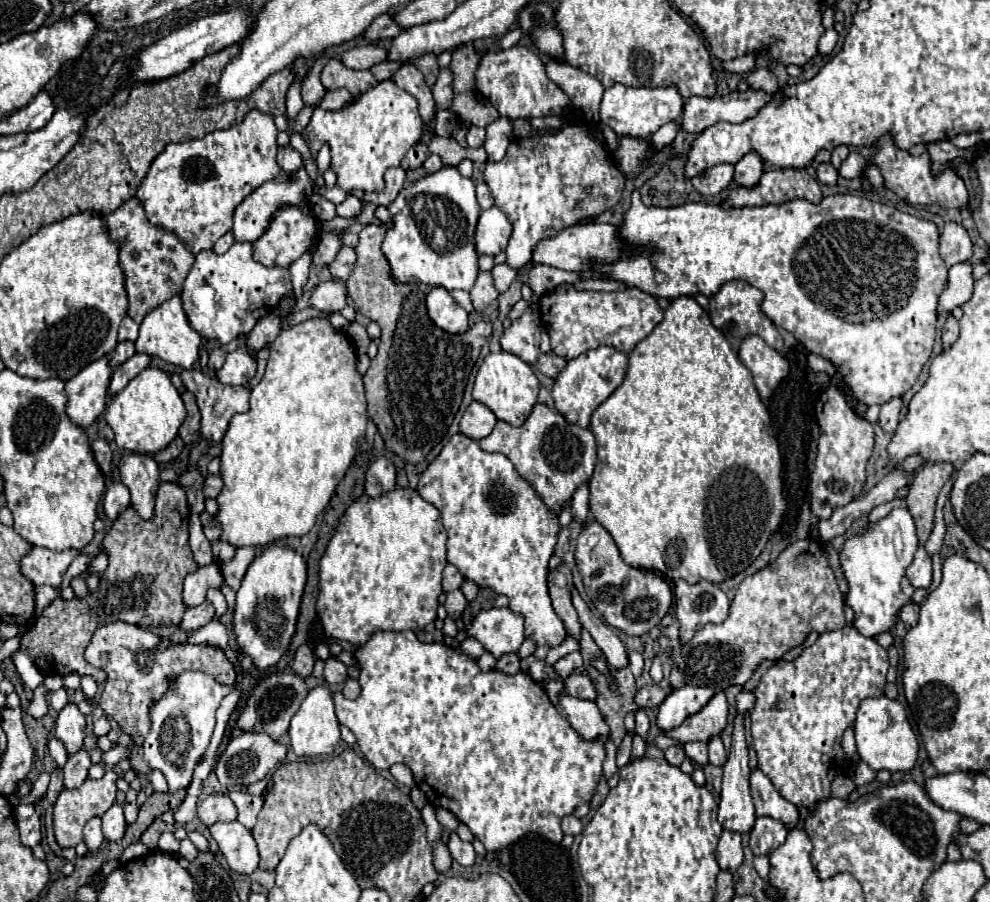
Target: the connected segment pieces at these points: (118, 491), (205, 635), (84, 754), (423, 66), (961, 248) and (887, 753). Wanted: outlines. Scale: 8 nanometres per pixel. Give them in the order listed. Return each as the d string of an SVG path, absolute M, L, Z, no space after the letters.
M112 482L104 494L102 500L104 506L104 514L110 520L116 520L120 516L120 512L124 512L130 506L130 492L122 482Z
M212 620L186 638L186 644L208 644L226 650L230 642L230 628L220 620Z
M78 750L72 754L64 766L64 786L66 788L76 788L88 778L88 768L90 768L90 752L88 750Z
M422 56L420 60L412 60L412 64L418 66L418 70L422 70L428 86L434 86L438 76L438 56Z
M956 222L946 224L940 234L940 258L944 260L944 264L950 268L954 264L966 262L970 256L972 256L972 240L968 232Z
M886 696L862 700L854 722L854 736L856 736L856 748L860 754L860 760L864 760L876 772L878 770L908 772L918 762L918 750L920 750L918 738L908 722L904 706L898 700L890 700Z

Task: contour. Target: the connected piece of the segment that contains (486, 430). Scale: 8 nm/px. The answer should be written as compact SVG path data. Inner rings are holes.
M472 402L460 420L460 432L472 440L482 440L494 430L496 422L498 418L488 406L482 402Z

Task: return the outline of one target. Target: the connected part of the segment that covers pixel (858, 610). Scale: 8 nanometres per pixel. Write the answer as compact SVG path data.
M904 506L894 508L886 518L882 518L874 524L866 524L862 532L846 538L846 542L840 550L840 566L842 566L844 578L848 582L846 604L854 610L854 620L850 626L856 628L862 636L876 638L882 632L890 632L896 626L896 618L900 614L900 608L912 600L912 594L916 588L906 578L906 568L910 566L916 548L918 548L918 538L916 538L914 520Z

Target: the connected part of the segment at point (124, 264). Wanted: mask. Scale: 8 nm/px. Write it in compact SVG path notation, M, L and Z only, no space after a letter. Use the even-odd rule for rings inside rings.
M130 198L116 212L104 216L104 230L108 230L110 238L120 248L120 268L124 274L126 294L128 294L128 316L142 324L142 320L158 308L162 302L180 294L182 284L194 264L194 254L186 248L186 244L170 230L162 226L154 226L144 212L144 206L138 198Z

